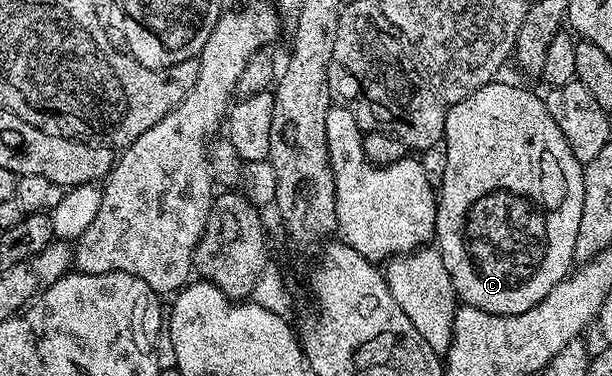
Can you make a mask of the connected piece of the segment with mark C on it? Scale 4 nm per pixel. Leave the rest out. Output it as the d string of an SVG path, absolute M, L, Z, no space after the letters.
M494 82L475 90L463 102L459 102L454 112L445 118L445 146L446 173L437 198L437 235L435 247L440 252L443 263L450 274L451 282L458 297L464 303L475 306L479 310L487 310L491 314L523 314L531 310L557 285L559 278L569 275L575 261L575 234L579 234L579 217L583 214L583 174L582 165L578 164L575 154L571 154L571 146L567 146L567 138L563 138L563 130L555 126L555 118L547 114L547 106L540 95L528 92L525 88L516 88L513 84Z

